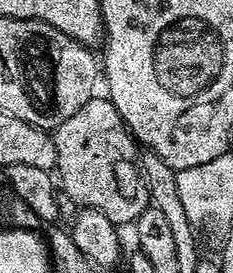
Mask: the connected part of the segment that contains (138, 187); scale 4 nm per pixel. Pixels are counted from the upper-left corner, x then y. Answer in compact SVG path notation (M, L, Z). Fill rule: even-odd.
M94 98L85 103L67 122L63 122L52 133L57 151L56 175L59 177L60 187L74 200L74 205L83 208L99 210L115 226L121 224L132 225L137 217L150 207L149 184L141 173L141 164L137 161L138 141L132 132L125 127L119 110L107 98Z

